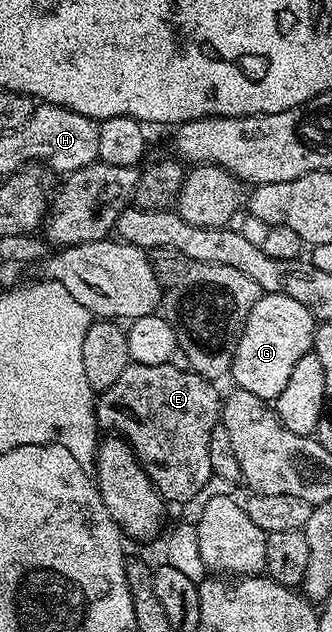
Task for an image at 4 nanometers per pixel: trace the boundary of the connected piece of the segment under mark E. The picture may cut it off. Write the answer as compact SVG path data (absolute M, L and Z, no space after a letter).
M131 362L127 366L127 370L123 370L123 374L119 374L119 379L116 380L114 385L110 386L106 392L100 393L95 400L95 411L97 414L97 427L98 429L107 431L109 434L116 434L118 437L124 439L125 443L132 447L134 454L137 456L137 460L143 466L143 470L151 478L151 482L157 488L158 494L160 494L162 500L166 502L172 502L174 500L177 506L185 505L186 502L195 497L195 494L199 494L203 490L209 479L214 474L211 470L211 430L215 430L215 426L221 419L221 405L223 403L223 392L220 392L218 385L214 381L203 378L198 372L190 370L188 367L180 366L176 368L176 363L170 362L163 365L141 365Z

